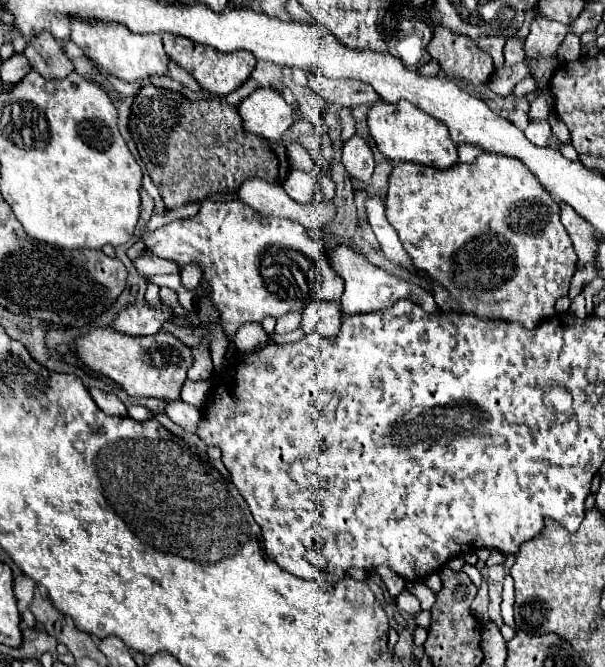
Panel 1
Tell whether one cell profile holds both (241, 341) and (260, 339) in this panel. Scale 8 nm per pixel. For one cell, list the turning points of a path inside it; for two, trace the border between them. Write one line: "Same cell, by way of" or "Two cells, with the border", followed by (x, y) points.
Same cell, by way of (251, 339)

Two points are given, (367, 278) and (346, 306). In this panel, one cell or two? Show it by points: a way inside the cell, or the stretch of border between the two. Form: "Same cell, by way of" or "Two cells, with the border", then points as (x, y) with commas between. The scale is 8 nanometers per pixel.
Same cell, by way of (364, 296)

